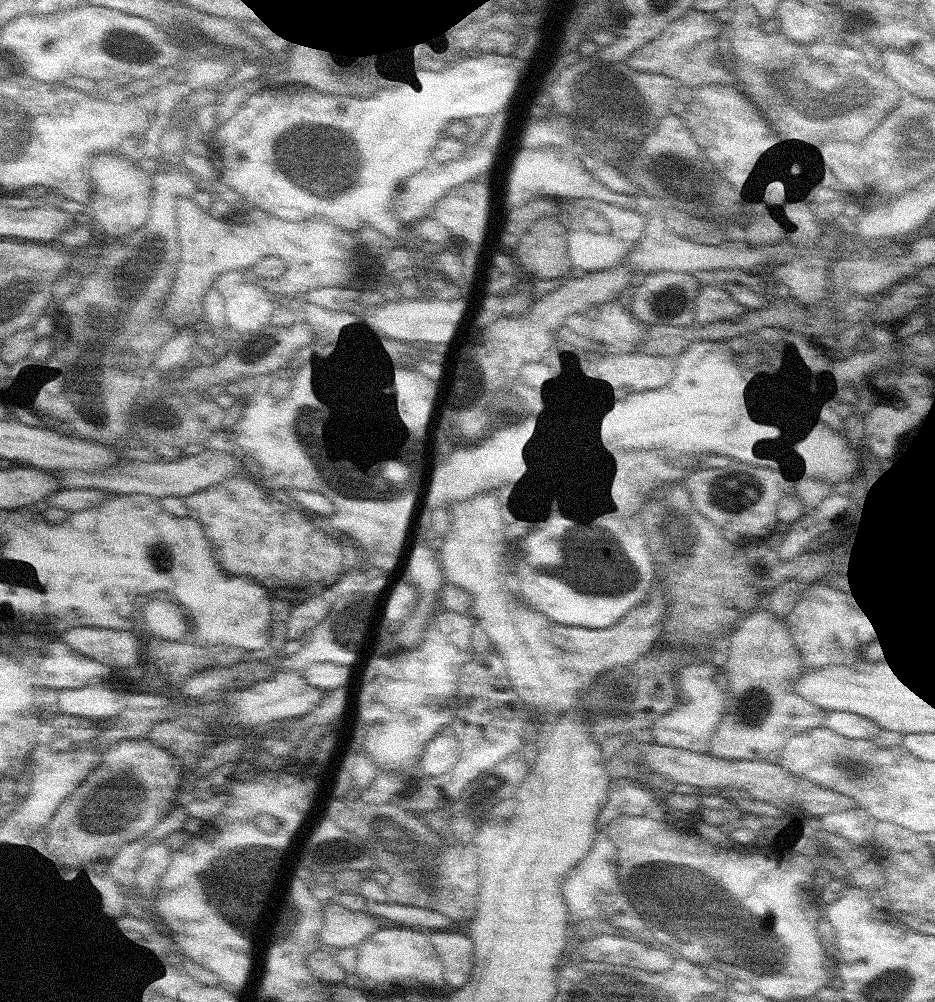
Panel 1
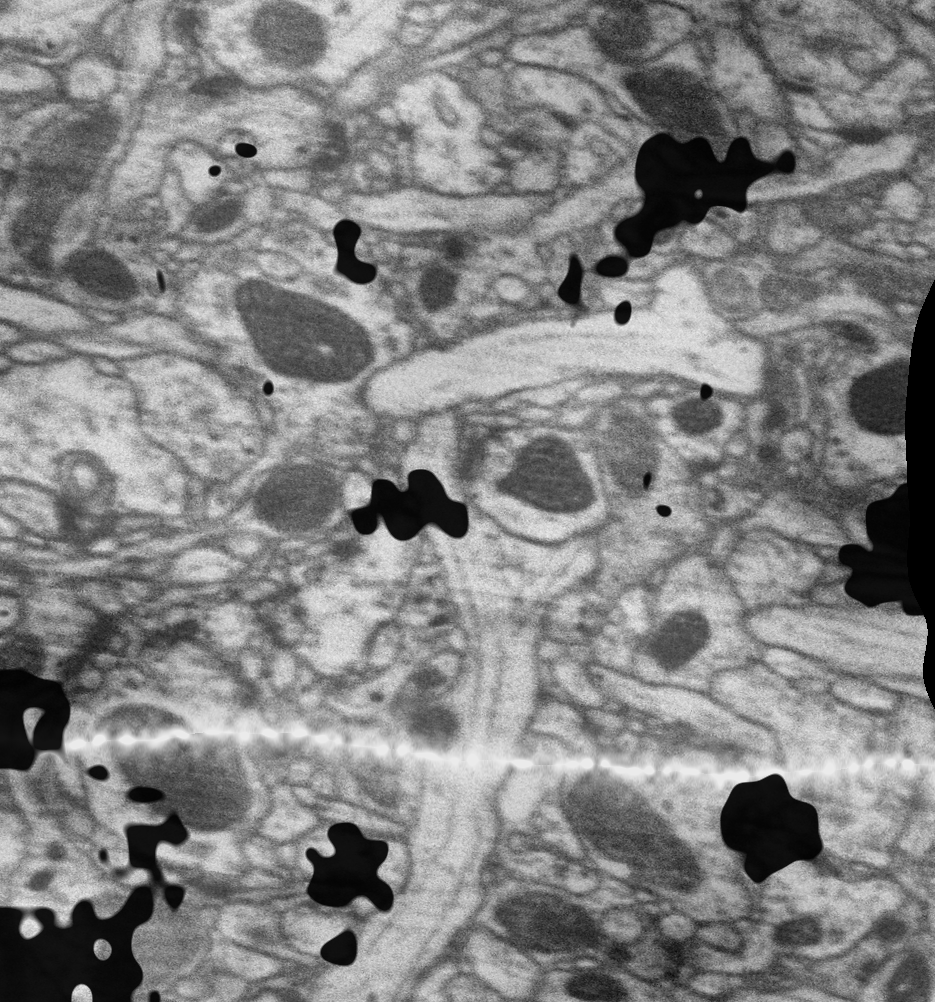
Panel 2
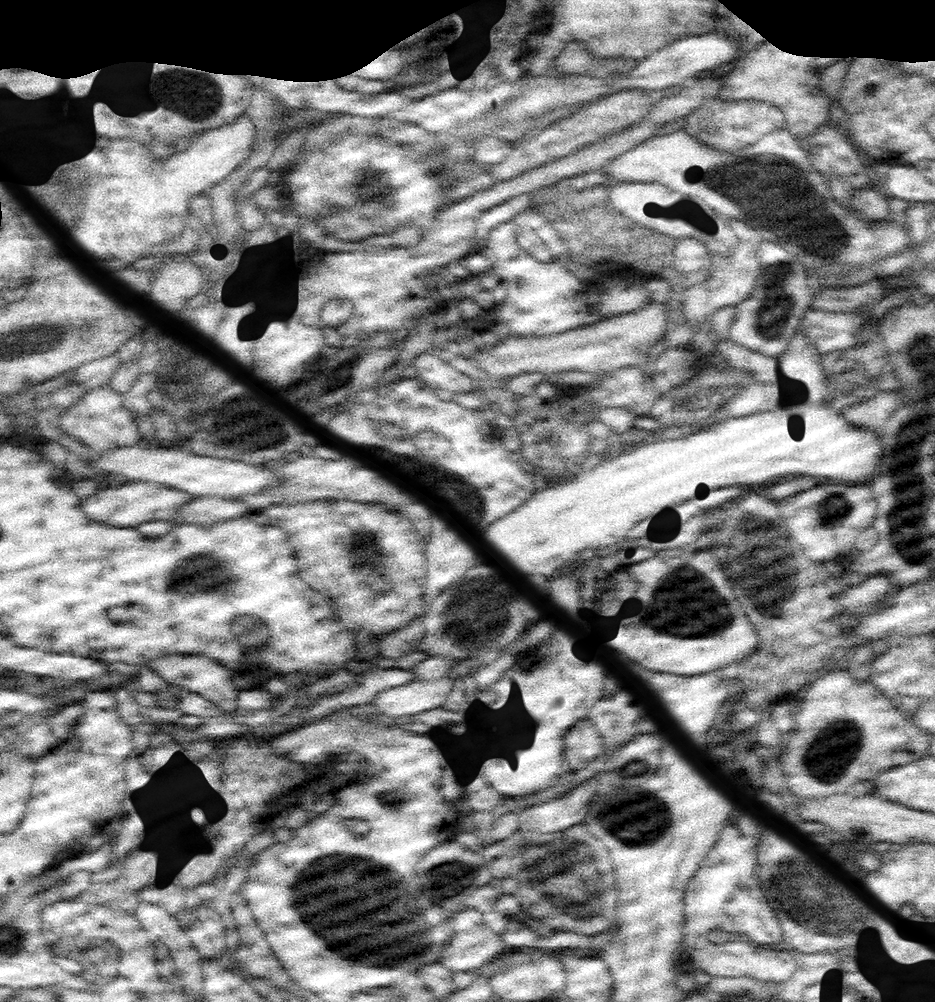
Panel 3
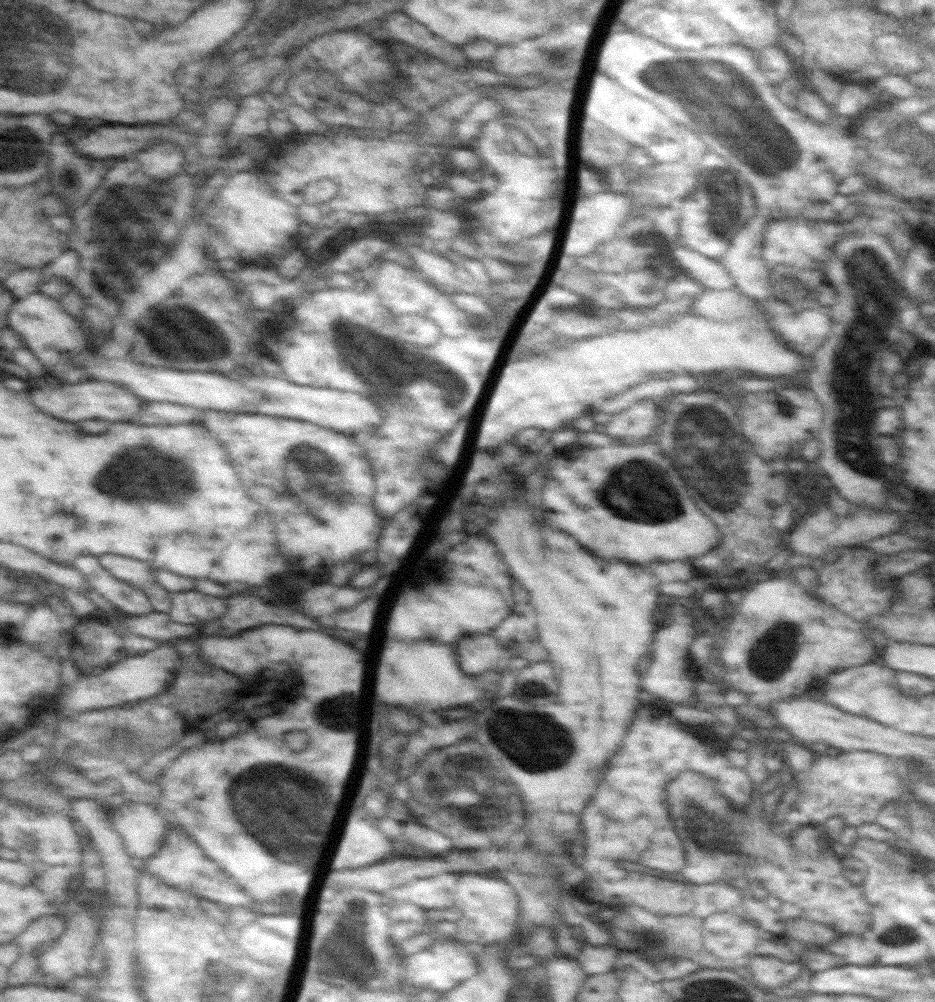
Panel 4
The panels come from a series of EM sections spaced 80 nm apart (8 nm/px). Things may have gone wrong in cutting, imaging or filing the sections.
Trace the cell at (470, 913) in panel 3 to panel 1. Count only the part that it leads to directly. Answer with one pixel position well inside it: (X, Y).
(344, 930)

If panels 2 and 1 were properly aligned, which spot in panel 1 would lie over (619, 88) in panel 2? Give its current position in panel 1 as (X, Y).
(613, 165)

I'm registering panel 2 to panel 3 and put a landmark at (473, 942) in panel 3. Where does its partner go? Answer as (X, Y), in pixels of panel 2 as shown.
(283, 813)

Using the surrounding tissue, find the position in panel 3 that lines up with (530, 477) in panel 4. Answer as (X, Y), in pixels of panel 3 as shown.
(585, 601)

